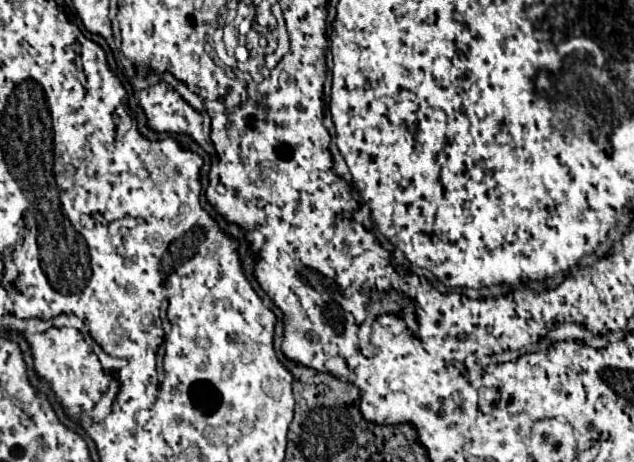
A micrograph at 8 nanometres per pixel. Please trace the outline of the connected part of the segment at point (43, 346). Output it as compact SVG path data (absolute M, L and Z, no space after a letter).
M51 327L45 333L35 333L25 339L31 343L37 375L51 383L63 405L75 413L93 409L103 391L107 389L111 377L103 371L97 355L81 335L81 331L75 327Z

